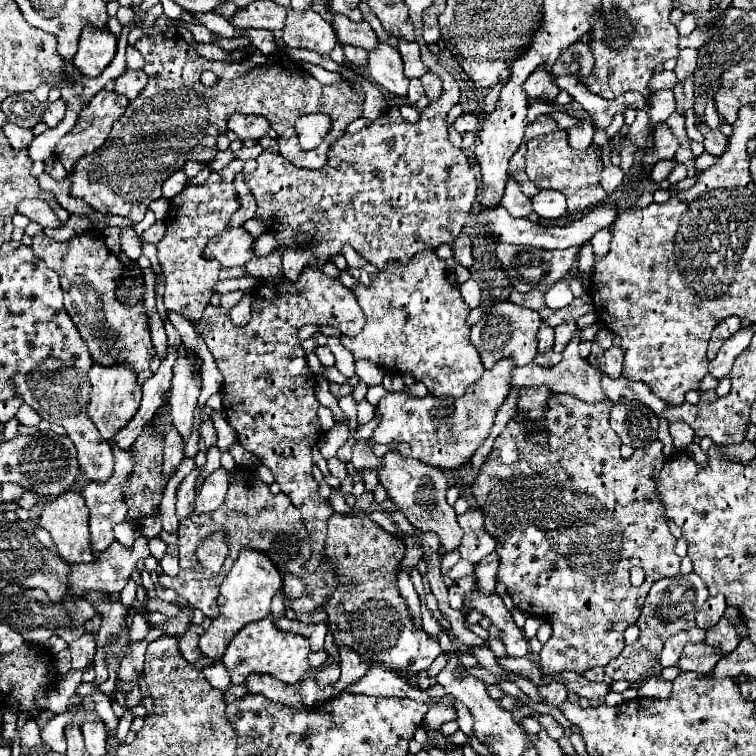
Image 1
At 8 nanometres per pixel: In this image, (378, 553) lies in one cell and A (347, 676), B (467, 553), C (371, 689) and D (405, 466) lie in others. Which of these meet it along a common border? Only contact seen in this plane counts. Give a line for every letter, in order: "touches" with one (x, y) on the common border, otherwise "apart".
A: touches (355, 653)
B: apart
C: touches (387, 668)
D: apart

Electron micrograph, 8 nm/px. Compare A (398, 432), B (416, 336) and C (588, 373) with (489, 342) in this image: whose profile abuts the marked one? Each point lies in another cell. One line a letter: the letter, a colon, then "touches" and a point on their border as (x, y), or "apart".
A: touches (500, 359)
B: touches (476, 349)
C: touches (525, 364)

